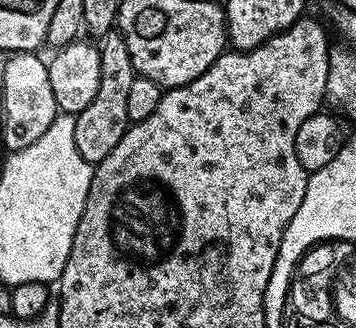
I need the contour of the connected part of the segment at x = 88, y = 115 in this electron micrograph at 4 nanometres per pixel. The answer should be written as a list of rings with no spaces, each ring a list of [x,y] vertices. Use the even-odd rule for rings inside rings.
[[[114,29],[100,36],[99,46],[99,89],[95,101],[87,105],[75,116],[75,149],[83,156],[83,161],[99,164],[123,141],[123,133],[130,127],[127,117],[127,97],[131,90],[131,81],[135,77],[131,65],[131,53],[127,53],[127,41],[123,41],[120,31]]]

